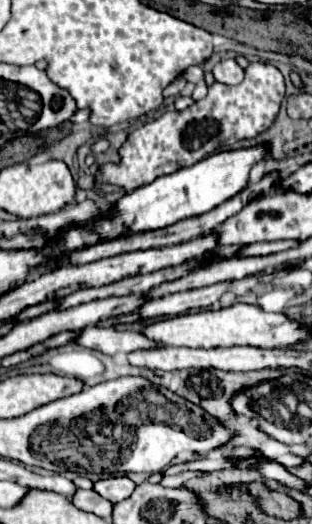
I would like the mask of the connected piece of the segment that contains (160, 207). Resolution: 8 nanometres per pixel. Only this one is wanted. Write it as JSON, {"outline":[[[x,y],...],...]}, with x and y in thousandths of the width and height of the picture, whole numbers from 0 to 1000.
{"outline":[[[824,275],[811,282],[772,282],[772,286],[721,286],[721,290],[676,294],[606,321],[580,321],[554,332],[516,336],[516,340],[490,344],[484,351],[465,351],[465,355],[401,370],[381,385],[369,385],[362,412],[311,420],[279,435],[247,435],[247,431],[215,435],[202,443],[202,469],[208,469],[202,485],[221,477],[285,469],[285,466],[311,466],[343,454],[381,454],[413,435],[420,435],[420,443],[471,443],[471,439],[548,431],[587,416],[657,408],[657,405],[683,401],[689,393],[715,389],[721,382],[747,378],[766,363],[779,363],[779,355],[798,344],[798,324],[811,321],[811,313],[837,309],[856,298],[856,290],[862,290],[856,275]]]}

